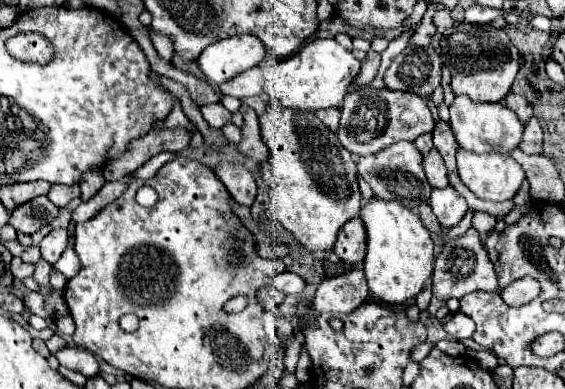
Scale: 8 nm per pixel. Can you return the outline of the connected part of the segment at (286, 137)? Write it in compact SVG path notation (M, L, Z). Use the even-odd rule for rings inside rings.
M267 106L267 114L259 118L261 122L261 136L269 146L269 160L273 176L269 180L269 212L295 236L311 252L329 252L335 244L339 228L355 218L361 208L361 192L357 186L357 170L351 154L343 150L337 136L315 118L313 112L291 110L283 106Z

